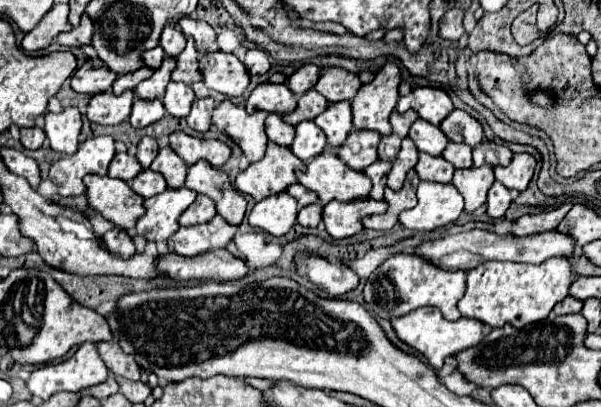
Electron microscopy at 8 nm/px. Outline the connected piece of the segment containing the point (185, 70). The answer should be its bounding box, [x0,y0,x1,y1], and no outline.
[172,39,202,85]

